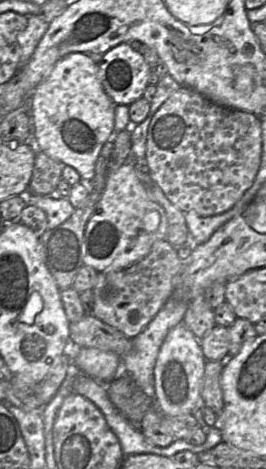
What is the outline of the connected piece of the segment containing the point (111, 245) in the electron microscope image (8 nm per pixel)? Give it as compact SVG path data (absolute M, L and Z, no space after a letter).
M129 159L106 177L101 196L85 227L83 264L98 273L127 268L147 256L153 244L164 240L166 234L165 210L149 196L136 175L134 159Z

